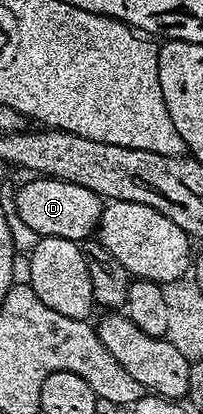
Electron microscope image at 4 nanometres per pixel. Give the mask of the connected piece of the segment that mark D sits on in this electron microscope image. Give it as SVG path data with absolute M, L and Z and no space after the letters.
M29 178L17 192L16 219L32 230L34 237L50 236L83 241L98 231L103 209L102 197L83 186L48 178Z

